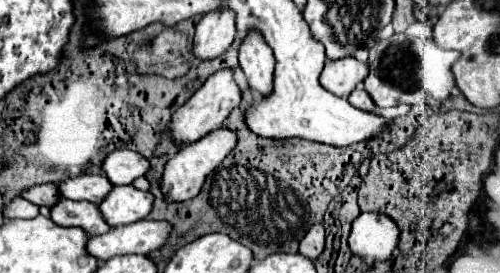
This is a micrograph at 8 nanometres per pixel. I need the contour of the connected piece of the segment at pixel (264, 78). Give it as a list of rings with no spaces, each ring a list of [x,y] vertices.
[[[250,31],[250,35],[242,41],[238,59],[246,75],[248,87],[252,91],[260,91],[264,97],[270,95],[274,89],[274,53],[264,43],[258,31]]]

